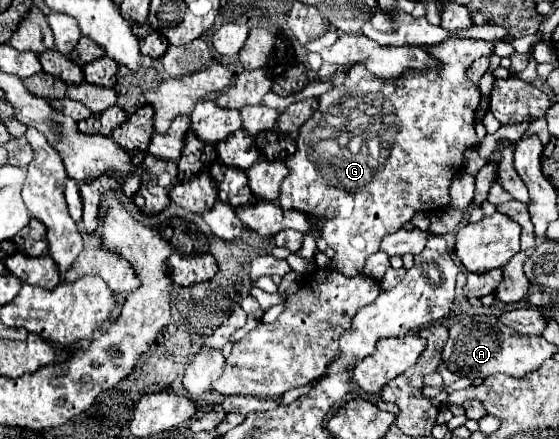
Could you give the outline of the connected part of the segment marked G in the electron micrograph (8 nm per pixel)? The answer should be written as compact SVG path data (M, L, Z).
M448 38L444 42L440 42L438 46L426 46L424 50L436 60L434 66L426 68L426 70L408 70L406 74L402 74L400 78L376 78L370 70L366 70L364 64L354 64L350 70L348 70L348 76L346 76L346 82L340 86L340 88L332 88L328 92L324 92L318 102L318 110L314 112L314 116L302 124L300 128L300 134L296 138L296 154L292 154L292 158L286 160L286 164L290 166L290 174L288 178L284 178L282 186L280 186L280 198L278 198L278 204L284 206L284 208L296 208L296 210L304 210L306 214L312 216L312 220L318 222L320 230L322 230L322 238L328 242L328 246L336 252L336 256L332 258L332 266L352 278L352 276L358 276L364 272L364 266L366 266L366 260L380 250L380 242L386 234L392 234L396 230L402 228L404 222L408 222L416 212L432 212L436 208L442 208L450 202L450 194L448 194L448 188L450 188L450 182L454 180L456 174L460 174L462 170L462 154L468 146L476 146L478 144L478 138L476 138L476 132L474 132L474 112L480 104L480 90L478 86L472 81L468 80L465 71L474 60L482 58L482 56L492 56L494 52L494 46L496 46L496 40L492 42L486 42L486 40L472 40L472 38Z

